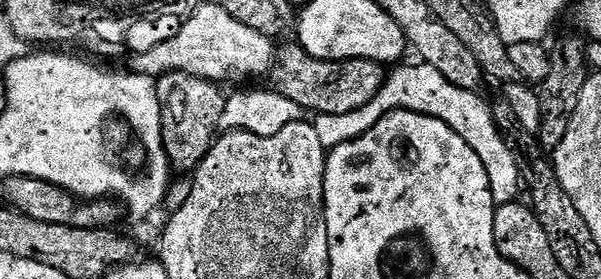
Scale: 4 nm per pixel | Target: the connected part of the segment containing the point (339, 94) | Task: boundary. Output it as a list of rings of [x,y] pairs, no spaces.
[[[292,43],[278,50],[277,60],[273,66],[274,88],[289,99],[293,99],[293,103],[297,103],[304,111],[311,112],[312,109],[312,114],[349,115],[349,111],[357,111],[365,107],[365,103],[369,103],[381,91],[385,80],[383,69],[384,66],[380,62],[369,59],[349,59],[348,61],[317,59],[309,55],[309,51],[305,51],[302,45]]]

